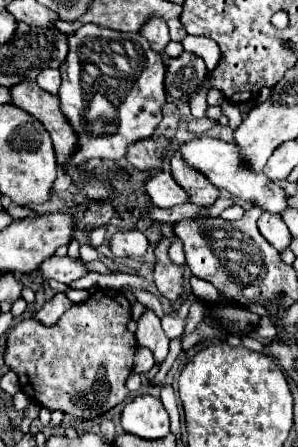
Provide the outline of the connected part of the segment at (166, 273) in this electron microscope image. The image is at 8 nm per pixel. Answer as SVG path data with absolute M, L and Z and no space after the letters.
M163 237L157 247L155 247L155 273L153 273L153 281L159 289L159 293L169 301L169 303L175 303L185 287L183 287L183 267L181 265L175 265L169 255L167 255L167 249L171 245L171 239L169 237Z

